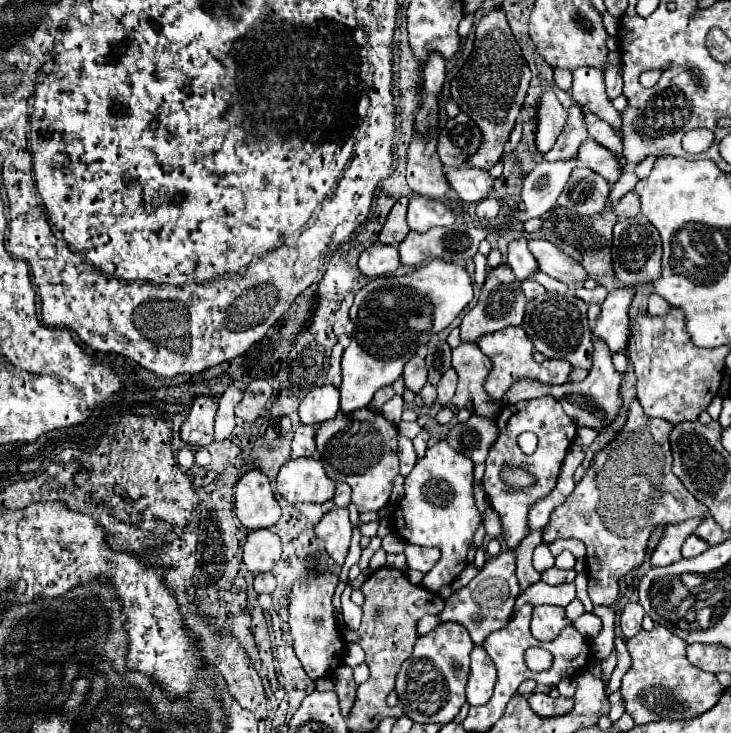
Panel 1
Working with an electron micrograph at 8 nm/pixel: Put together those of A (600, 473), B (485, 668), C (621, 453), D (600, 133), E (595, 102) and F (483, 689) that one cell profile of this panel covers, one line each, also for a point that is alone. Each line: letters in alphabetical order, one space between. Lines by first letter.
A C
B F
D
E

